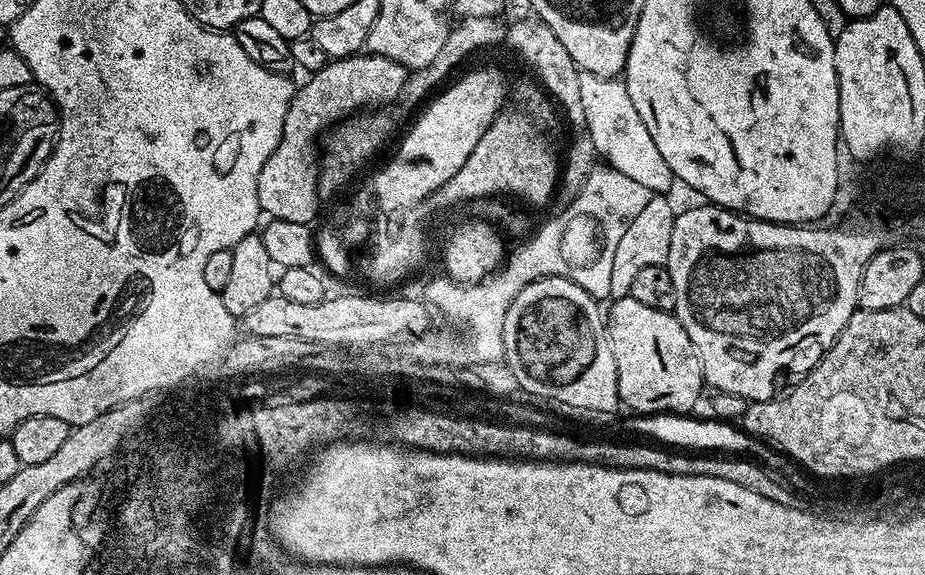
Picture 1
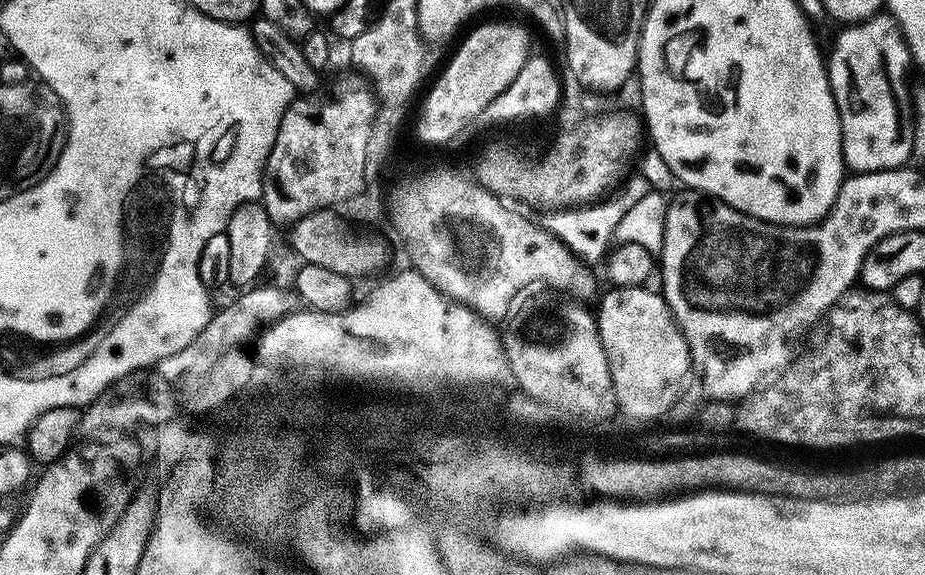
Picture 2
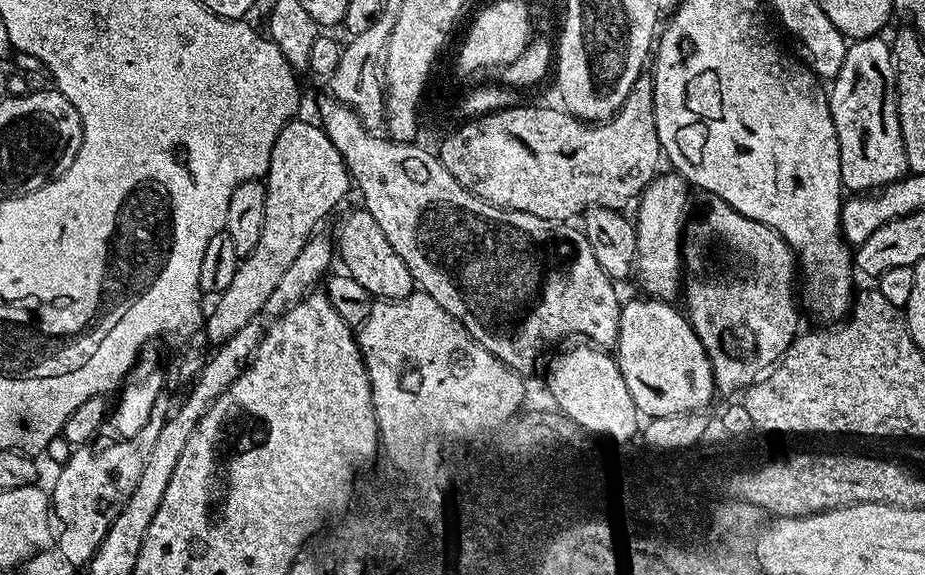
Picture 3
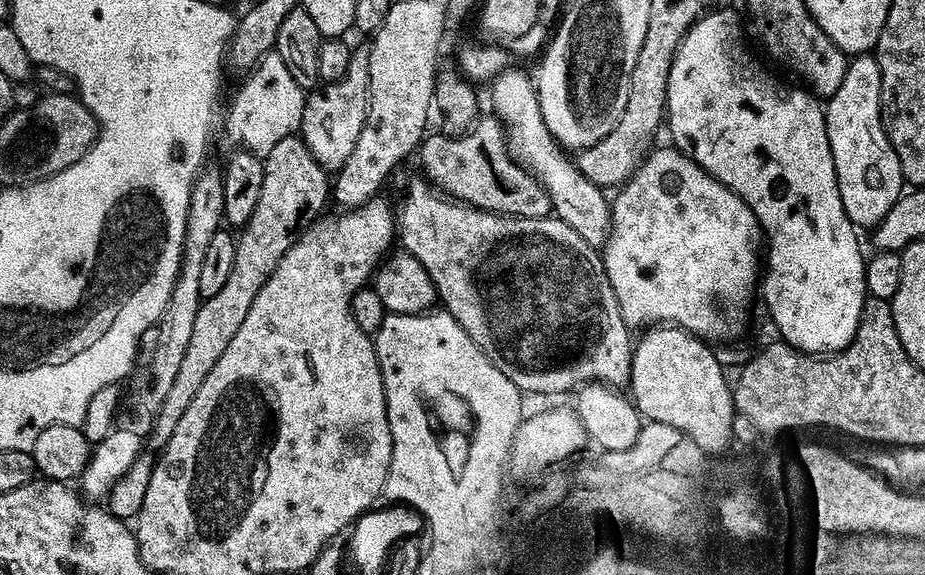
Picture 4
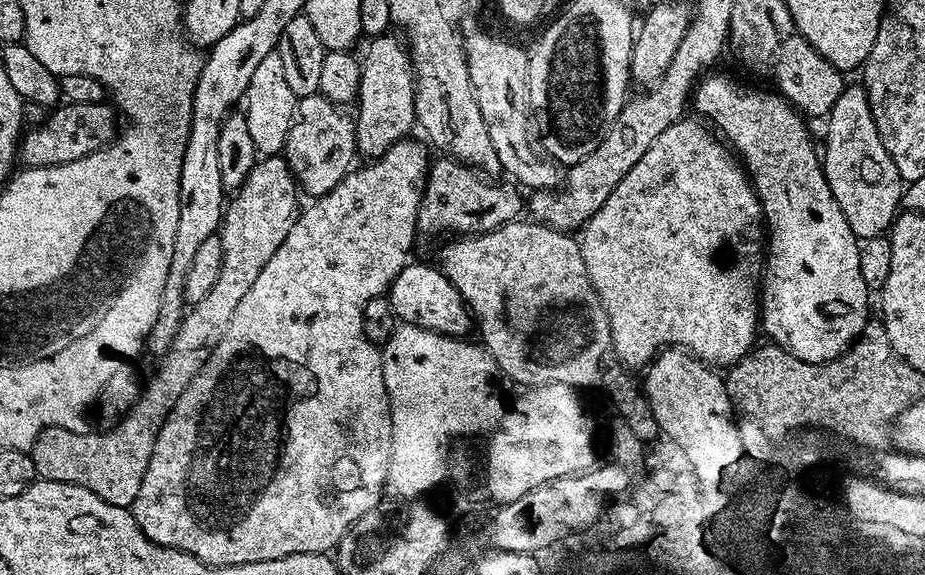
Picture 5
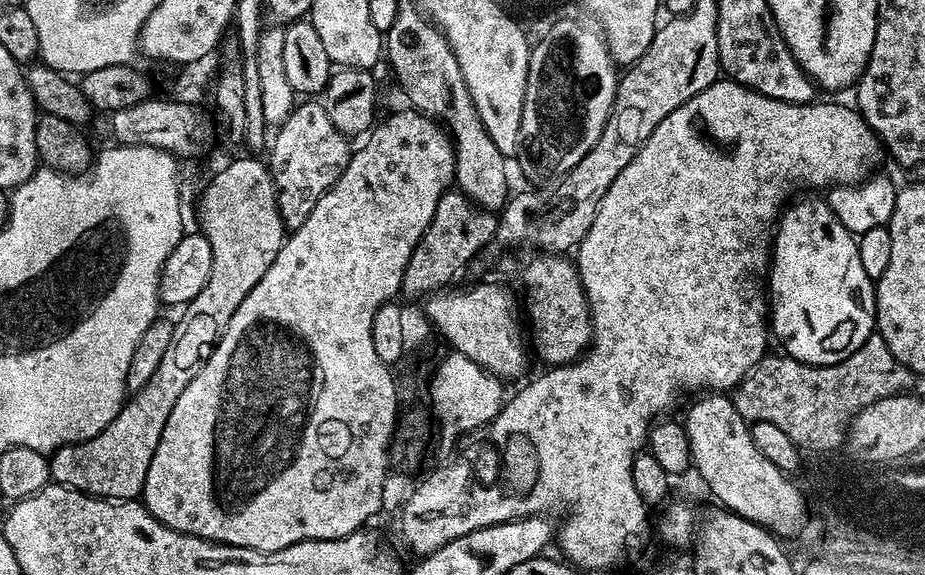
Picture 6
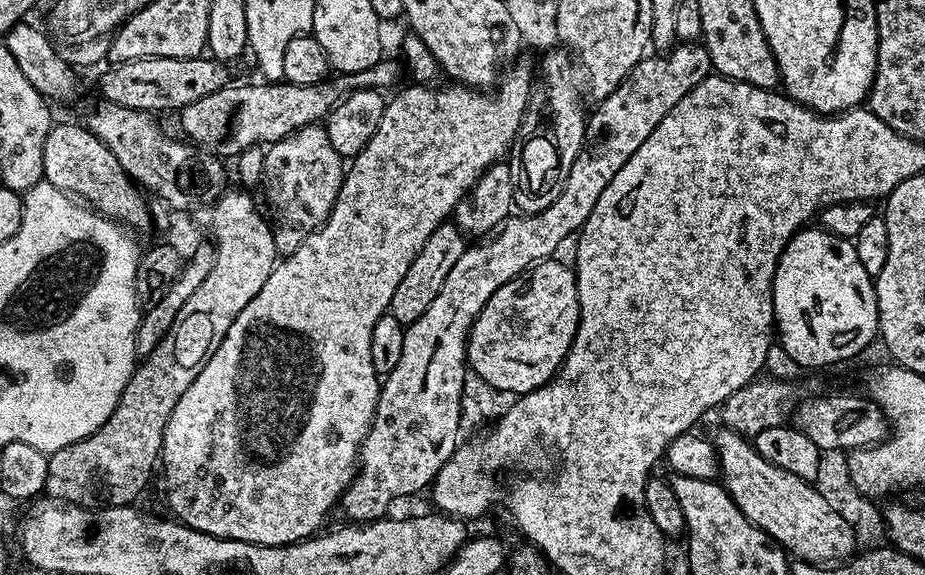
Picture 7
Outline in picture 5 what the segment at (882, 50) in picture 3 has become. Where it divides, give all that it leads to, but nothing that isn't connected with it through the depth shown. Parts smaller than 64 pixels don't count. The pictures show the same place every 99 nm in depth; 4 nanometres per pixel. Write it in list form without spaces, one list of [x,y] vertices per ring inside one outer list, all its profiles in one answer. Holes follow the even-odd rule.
[[[845,87],[828,113],[826,123],[828,137],[824,144],[822,140],[822,163],[834,202],[842,206],[842,214],[846,214],[846,222],[857,241],[885,235],[902,204],[902,181],[898,166],[894,166],[894,158],[890,158],[890,154],[886,154],[886,146],[882,146],[863,87]]]

